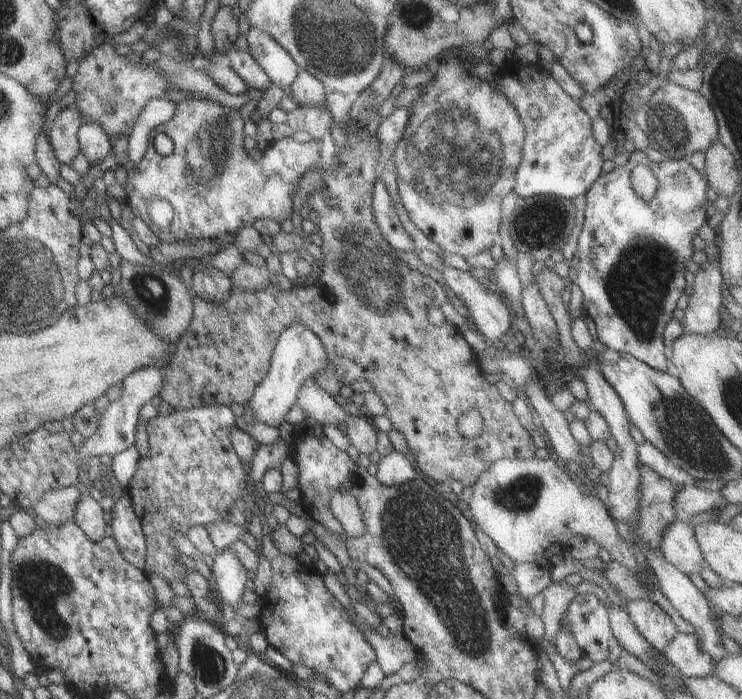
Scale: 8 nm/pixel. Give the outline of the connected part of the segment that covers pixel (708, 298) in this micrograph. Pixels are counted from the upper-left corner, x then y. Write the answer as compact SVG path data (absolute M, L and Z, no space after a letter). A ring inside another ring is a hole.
M718 260L699 266L694 274L692 294L680 317L684 332L708 335L721 331L719 306L722 304L721 289L724 288Z

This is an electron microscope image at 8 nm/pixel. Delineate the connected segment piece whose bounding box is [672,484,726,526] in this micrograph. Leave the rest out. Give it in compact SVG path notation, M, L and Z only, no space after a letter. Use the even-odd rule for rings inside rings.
M676 484L676 493L672 500L675 518L689 526L693 526L691 518L697 513L706 511L711 507L722 508L725 504L717 491L705 491L693 485Z

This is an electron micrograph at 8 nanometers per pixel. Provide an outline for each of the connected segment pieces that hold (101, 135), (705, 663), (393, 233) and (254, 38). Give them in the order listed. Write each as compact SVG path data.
M81 123L77 129L76 139L78 152L85 156L85 160L91 164L99 158L111 155L112 146L108 136L95 123Z
M675 633L661 655L686 677L704 677L714 671L714 660L700 647L693 633Z
M376 180L372 188L370 205L372 215L383 236L385 242L394 250L416 252L413 242L403 231L399 218L395 213L395 208L389 199L386 186L380 180Z
M249 27L245 35L251 58L263 69L270 82L286 91L298 73L294 60L265 32Z

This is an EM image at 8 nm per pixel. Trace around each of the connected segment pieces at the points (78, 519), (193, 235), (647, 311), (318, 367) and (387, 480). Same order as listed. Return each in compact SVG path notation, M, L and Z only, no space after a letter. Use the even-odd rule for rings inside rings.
M88 492L80 494L78 498L74 510L74 523L91 542L97 542L104 536L106 524L103 521L103 511Z
M177 92L171 96L176 109L169 120L163 122L148 134L146 151L139 162L127 171L125 201L133 216L140 218L161 242L185 241L190 239L214 239L221 245L231 243L237 230L249 226L256 218L271 218L280 223L290 217L291 194L307 170L320 169L318 158L321 141L311 139L298 143L290 136L283 137L263 149L263 156L257 162L251 160L243 149L242 126L245 120L237 109L226 108L209 100L194 100L192 94ZM156 134L165 134L172 140L173 150L167 156L160 156L152 145Z
M635 150L622 166L599 173L584 192L584 218L575 253L567 262L568 278L581 290L582 312L593 320L597 342L608 349L628 354L658 371L665 371L662 332L672 318L677 298L683 293L684 262L690 260L694 249L691 240L706 223L705 192L707 185L704 176L693 169L687 158L662 159L659 163L652 163L645 150ZM635 165L647 165L656 177L655 192L647 200L639 198L631 188L630 172Z
M299 323L285 327L276 338L270 365L263 380L253 389L248 400L250 411L253 412L255 422L263 422L269 426L278 427L285 418L285 414L294 404L298 388L307 377L322 371L326 363L326 356L320 340Z
M395 450L381 457L376 467L375 478L388 487L402 485L418 477L411 459Z

